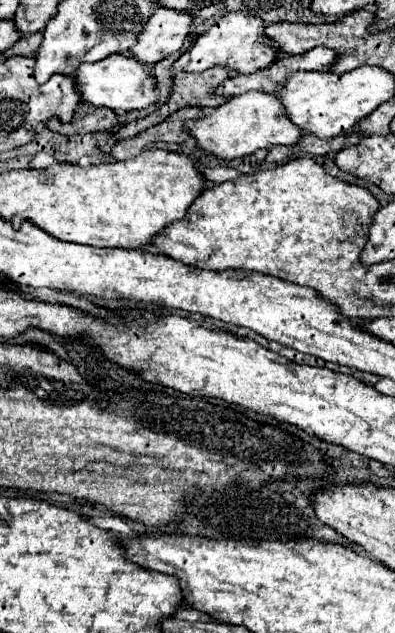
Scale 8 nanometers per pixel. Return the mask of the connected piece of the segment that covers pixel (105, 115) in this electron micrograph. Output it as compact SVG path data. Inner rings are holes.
M84 103L76 107L76 113L70 123L60 123L56 119L50 119L46 123L50 131L56 131L60 135L84 135L94 131L110 131L114 125L116 125L116 115L110 109L92 107Z

